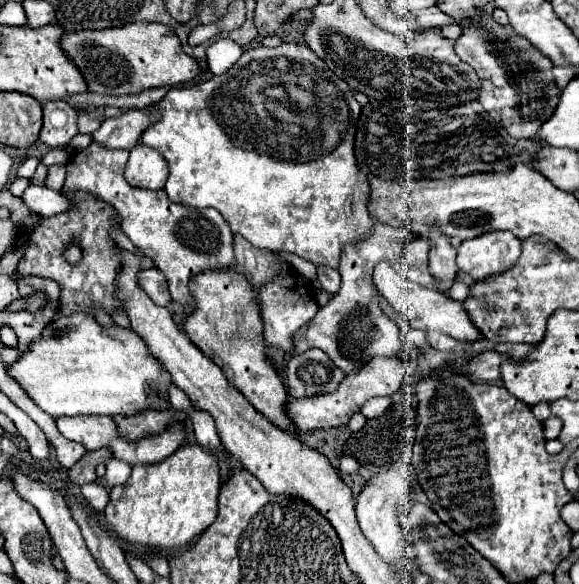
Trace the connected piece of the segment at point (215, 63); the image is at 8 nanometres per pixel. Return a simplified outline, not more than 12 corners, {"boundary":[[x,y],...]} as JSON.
{"boundary":[[230,39],[208,47],[212,75],[226,73],[242,55]]}

